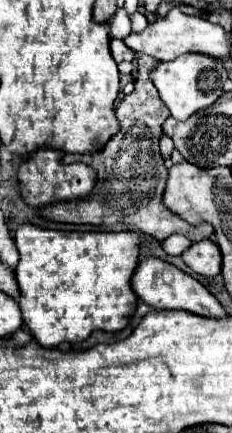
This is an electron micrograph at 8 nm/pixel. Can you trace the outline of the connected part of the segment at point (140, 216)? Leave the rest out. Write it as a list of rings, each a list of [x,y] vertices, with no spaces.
[[[137,53],[137,77],[135,77],[135,91],[127,95],[119,107],[117,117],[121,121],[121,131],[97,153],[89,155],[89,163],[93,169],[99,171],[99,179],[93,187],[93,193],[75,201],[61,201],[49,207],[37,209],[37,215],[59,221],[59,223],[77,223],[77,225],[135,225],[145,235],[163,241],[173,233],[181,233],[191,241],[201,241],[213,235],[213,227],[203,223],[201,227],[193,227],[183,221],[179,215],[171,213],[163,205],[163,157],[159,153],[159,137],[163,135],[163,121],[171,115],[163,105],[161,97],[157,95],[155,85],[149,79],[149,71],[157,65],[155,57],[145,53]]]

